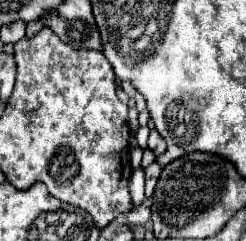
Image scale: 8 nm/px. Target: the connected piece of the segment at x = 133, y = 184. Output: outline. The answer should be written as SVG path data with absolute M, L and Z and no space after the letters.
M136 168L132 172L132 178L130 178L130 194L132 194L134 206L140 206L140 202L144 200L144 170L142 168Z

